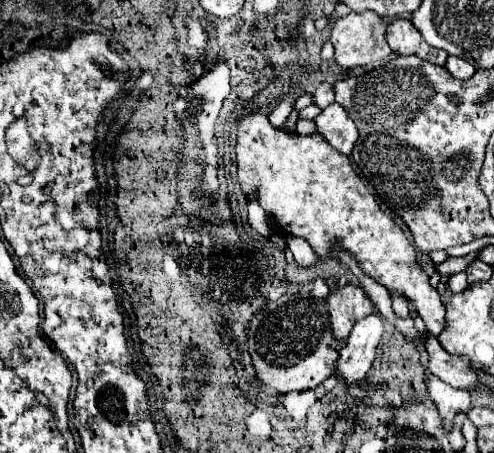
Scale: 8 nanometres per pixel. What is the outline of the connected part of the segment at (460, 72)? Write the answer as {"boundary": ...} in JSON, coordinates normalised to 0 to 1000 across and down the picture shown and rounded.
{"boundary":[[[907,124],[903,155],[907,155],[919,172],[927,172],[927,177],[947,177],[947,172],[955,172],[955,163],[964,159],[964,150],[955,150],[955,141],[939,137],[935,128],[919,128],[919,124]]]}

